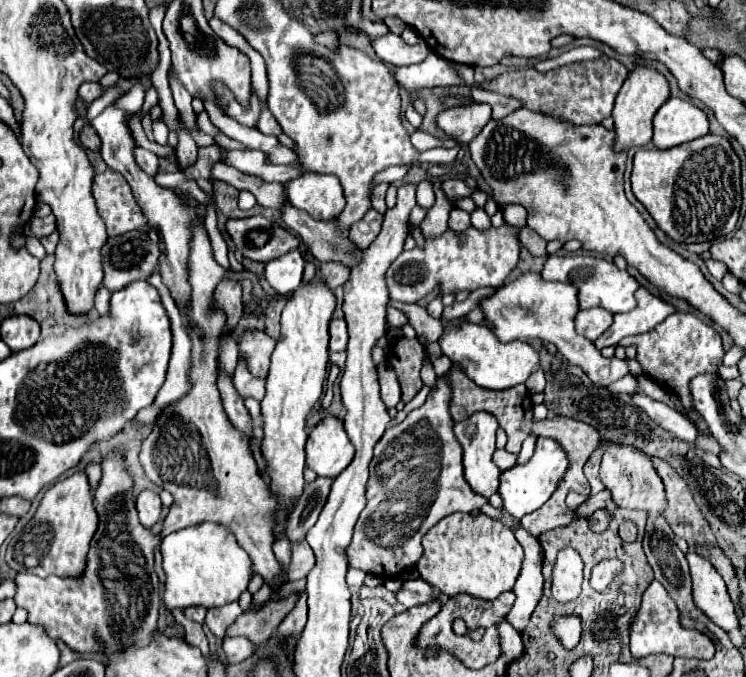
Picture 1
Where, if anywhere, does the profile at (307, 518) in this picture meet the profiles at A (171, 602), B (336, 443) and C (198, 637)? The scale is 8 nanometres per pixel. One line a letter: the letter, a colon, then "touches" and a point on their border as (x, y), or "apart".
A: apart
B: touches (326, 477)
C: apart

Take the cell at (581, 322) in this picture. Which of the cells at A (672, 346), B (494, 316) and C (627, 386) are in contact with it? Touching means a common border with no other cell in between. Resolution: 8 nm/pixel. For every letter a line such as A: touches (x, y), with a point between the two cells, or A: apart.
A: apart
B: touches (577, 332)
C: apart

